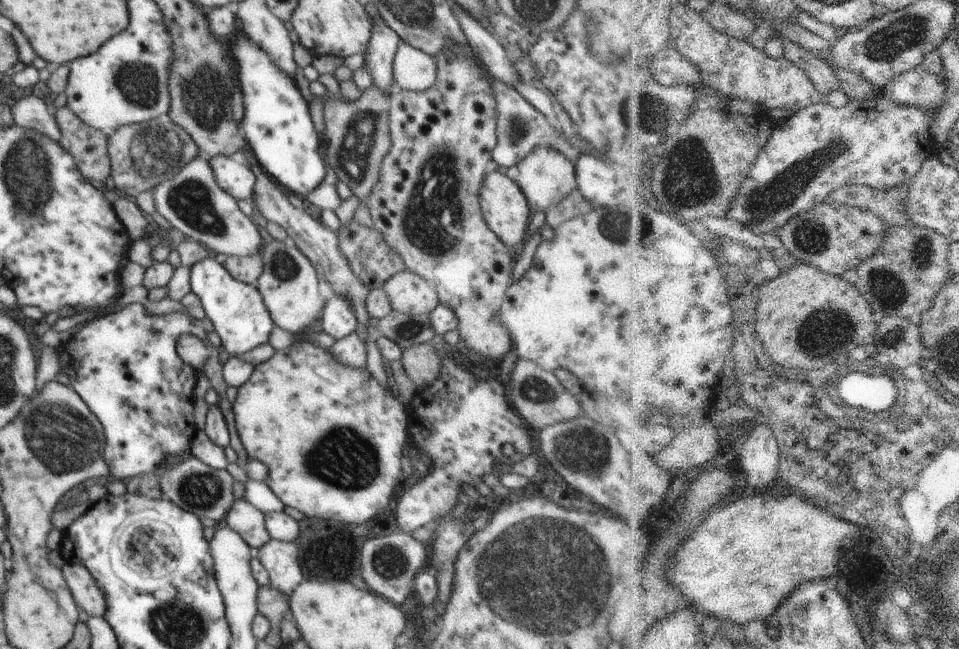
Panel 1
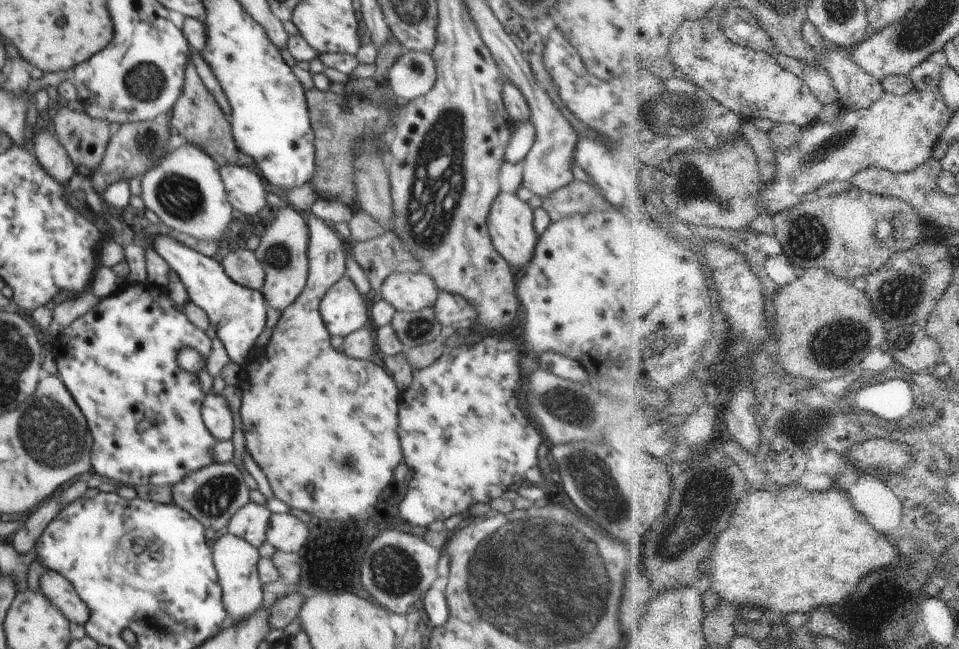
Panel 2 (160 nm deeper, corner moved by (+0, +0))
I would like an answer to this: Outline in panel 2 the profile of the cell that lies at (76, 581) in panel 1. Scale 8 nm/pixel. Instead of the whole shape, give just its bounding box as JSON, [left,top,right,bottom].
[39,571,89,626]

